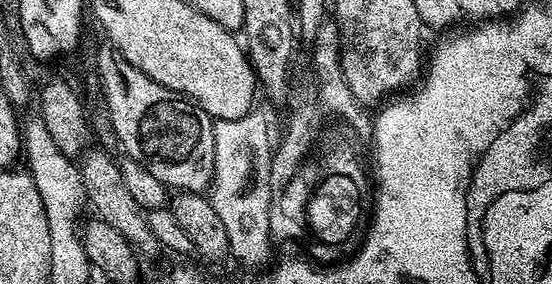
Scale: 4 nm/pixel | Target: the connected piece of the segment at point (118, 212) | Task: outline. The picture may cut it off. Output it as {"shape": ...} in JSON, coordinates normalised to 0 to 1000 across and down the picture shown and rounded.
{"shape":[[[165,525],[149,549],[152,560],[150,574],[147,567],[143,609],[152,644],[156,711],[172,739],[167,746],[197,792],[205,792],[205,806],[212,806],[212,820],[219,820],[219,835],[226,835],[226,849],[234,849],[246,887],[261,901],[290,891],[292,866],[266,789],[261,732],[252,729],[234,680],[232,655],[221,634],[221,609],[216,606],[217,577],[208,560],[201,563],[192,539],[196,535],[187,525]]]}

